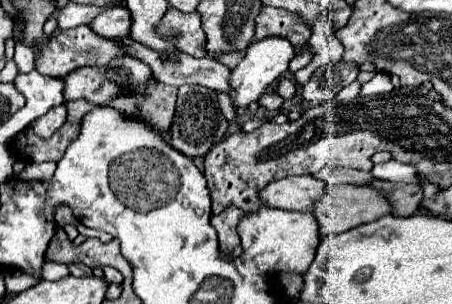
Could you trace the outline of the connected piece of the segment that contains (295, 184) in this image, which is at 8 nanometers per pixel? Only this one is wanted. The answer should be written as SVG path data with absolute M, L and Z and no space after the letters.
M283 177L271 181L259 191L259 199L267 207L291 209L291 211L309 211L311 203L323 195L325 183L319 183L315 177Z

